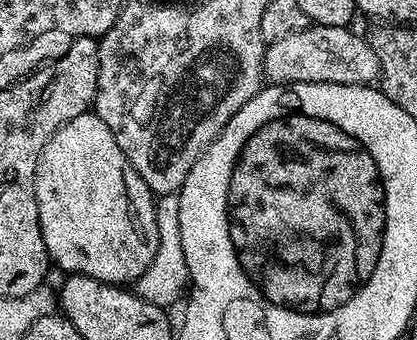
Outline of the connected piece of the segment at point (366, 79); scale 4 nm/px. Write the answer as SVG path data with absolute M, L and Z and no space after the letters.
M313 24L293 34L272 41L266 47L262 58L261 71L270 85L275 84L368 84L378 79L377 59L364 35L356 36L349 28L332 28Z

